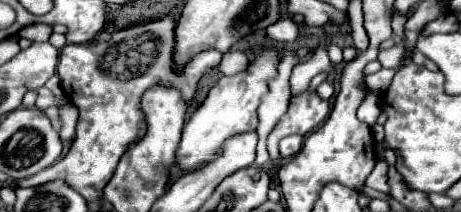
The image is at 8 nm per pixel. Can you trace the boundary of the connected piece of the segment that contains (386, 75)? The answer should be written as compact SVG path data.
M381 68L378 72L366 77L366 85L374 93L383 93L388 89L395 73L393 69Z

